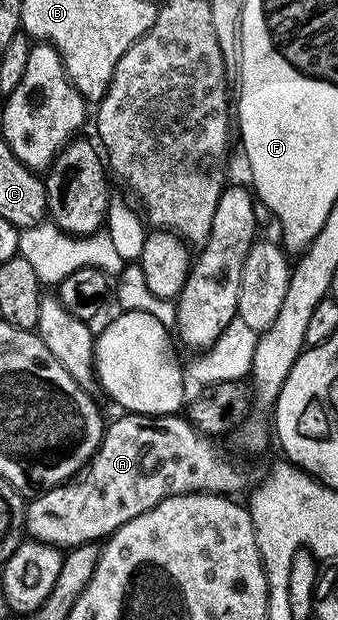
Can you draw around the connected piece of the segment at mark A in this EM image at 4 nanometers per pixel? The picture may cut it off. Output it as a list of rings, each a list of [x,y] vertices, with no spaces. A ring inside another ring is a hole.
[[[121,413],[114,423],[105,428],[99,449],[89,460],[89,466],[80,475],[72,478],[60,487],[34,494],[25,508],[25,529],[30,539],[38,539],[52,547],[72,549],[84,543],[104,541],[118,531],[127,521],[155,509],[159,501],[172,495],[192,496],[194,493],[240,496],[245,486],[250,486],[245,471],[237,463],[225,459],[217,448],[216,438],[196,431],[184,414],[175,415],[134,415]]]

